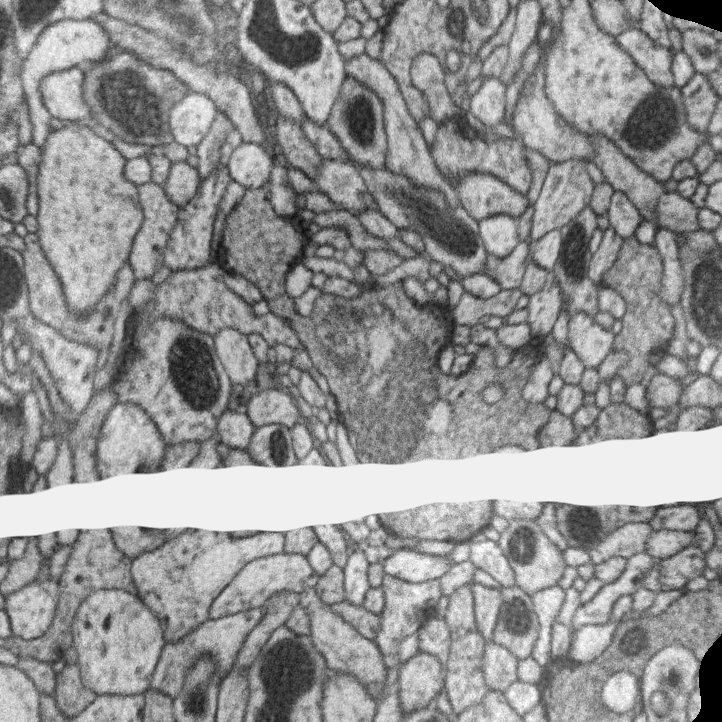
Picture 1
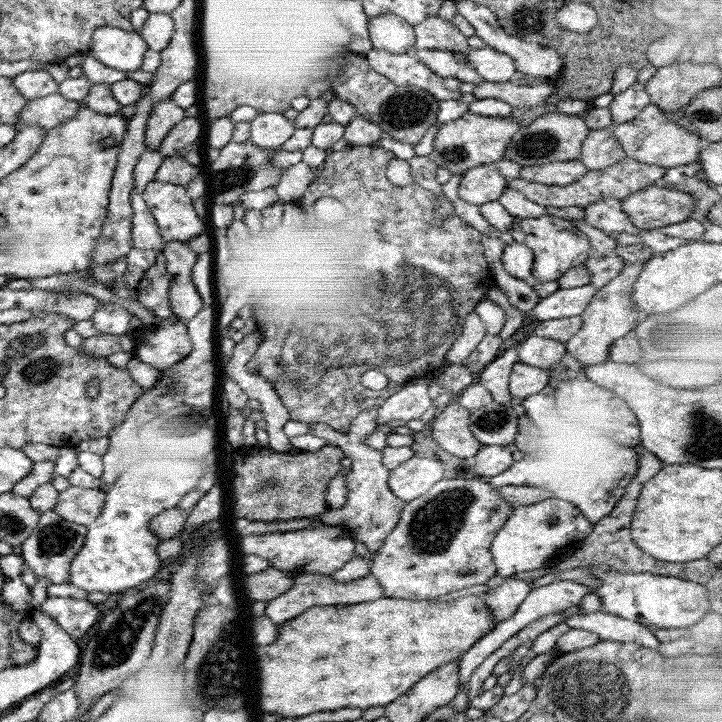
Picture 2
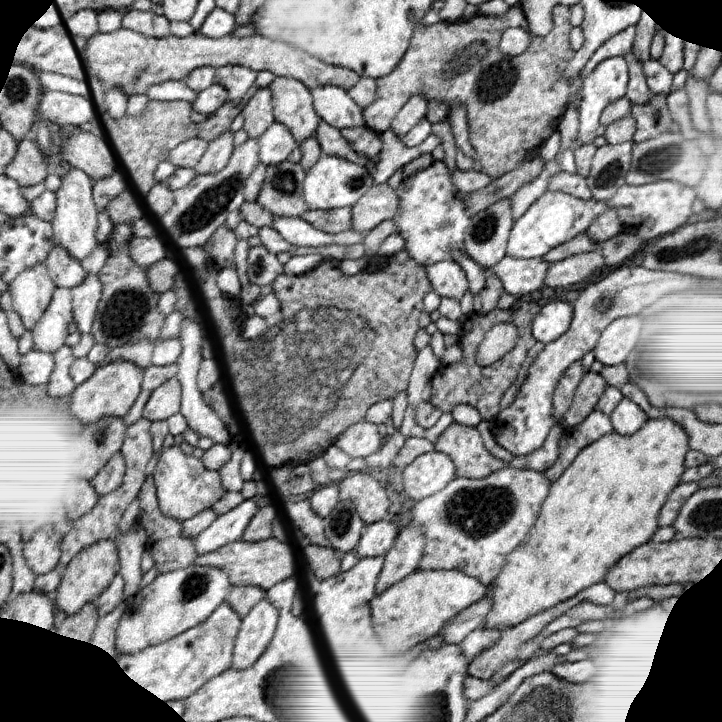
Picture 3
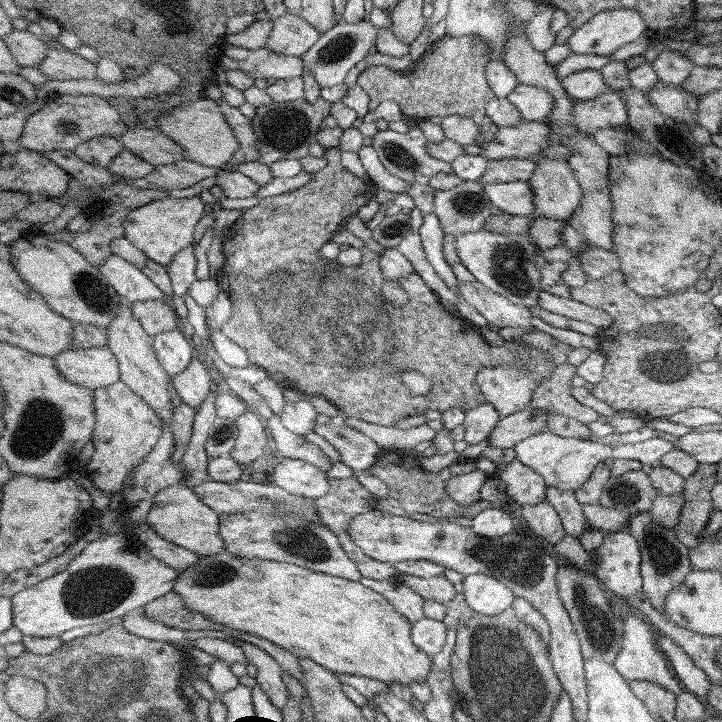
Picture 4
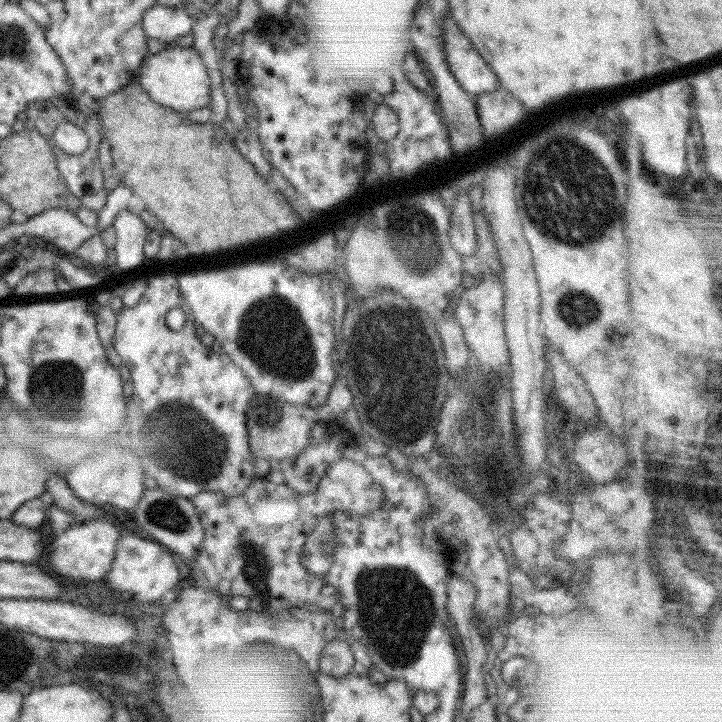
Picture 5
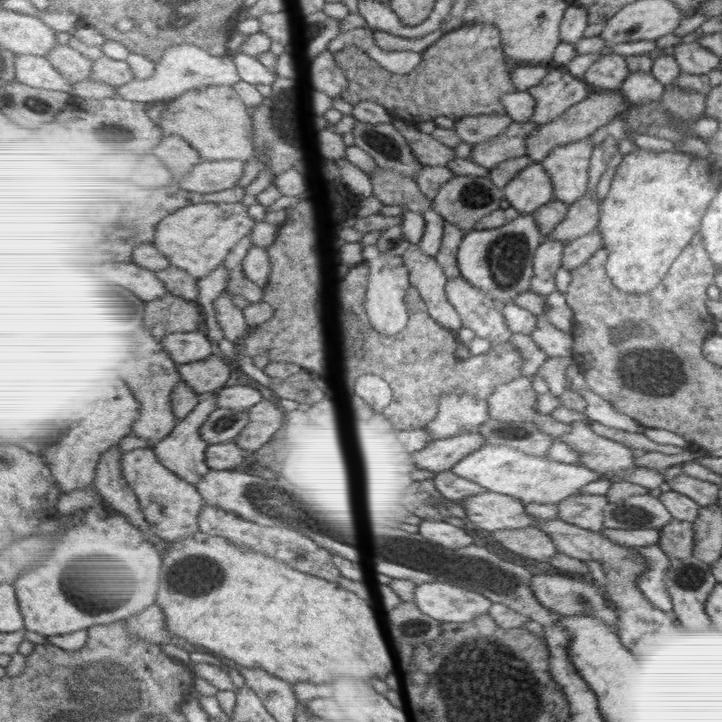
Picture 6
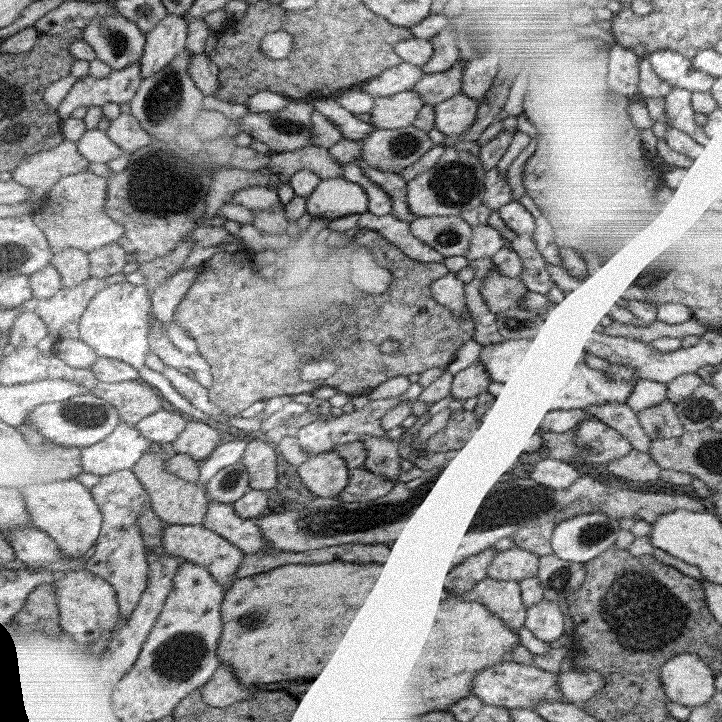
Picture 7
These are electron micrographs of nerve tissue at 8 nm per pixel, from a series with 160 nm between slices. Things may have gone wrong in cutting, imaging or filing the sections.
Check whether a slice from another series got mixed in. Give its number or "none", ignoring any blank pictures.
5

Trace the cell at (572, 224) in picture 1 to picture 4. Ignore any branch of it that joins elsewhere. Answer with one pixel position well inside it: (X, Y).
(405, 155)

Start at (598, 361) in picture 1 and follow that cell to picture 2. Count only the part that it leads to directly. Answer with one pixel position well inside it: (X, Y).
(270, 131)

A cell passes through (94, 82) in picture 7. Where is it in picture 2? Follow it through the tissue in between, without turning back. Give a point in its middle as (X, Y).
(448, 64)

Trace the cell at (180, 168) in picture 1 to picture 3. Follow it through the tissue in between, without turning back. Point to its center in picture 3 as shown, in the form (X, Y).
(591, 387)

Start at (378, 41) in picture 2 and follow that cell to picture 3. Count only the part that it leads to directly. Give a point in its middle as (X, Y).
(67, 273)

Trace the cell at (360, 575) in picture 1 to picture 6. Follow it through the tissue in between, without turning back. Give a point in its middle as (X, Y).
(140, 281)

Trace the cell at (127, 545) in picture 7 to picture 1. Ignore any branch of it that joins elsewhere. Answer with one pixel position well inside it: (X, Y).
(261, 578)

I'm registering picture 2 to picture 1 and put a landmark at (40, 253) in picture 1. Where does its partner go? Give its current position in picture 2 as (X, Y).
(405, 693)

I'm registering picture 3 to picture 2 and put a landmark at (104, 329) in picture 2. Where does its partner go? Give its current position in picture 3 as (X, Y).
(435, 112)

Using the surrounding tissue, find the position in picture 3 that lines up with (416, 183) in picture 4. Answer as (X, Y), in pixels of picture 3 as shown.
(223, 219)

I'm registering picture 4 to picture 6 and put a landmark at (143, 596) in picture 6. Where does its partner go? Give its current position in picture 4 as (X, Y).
(145, 594)

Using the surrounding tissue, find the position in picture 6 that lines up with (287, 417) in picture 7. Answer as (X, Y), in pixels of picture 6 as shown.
(306, 392)

